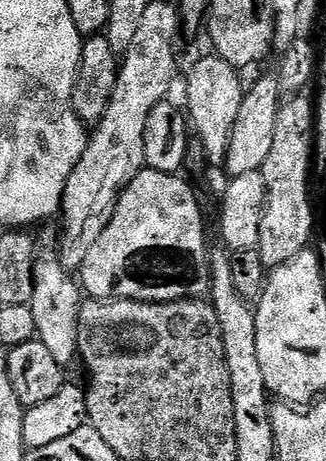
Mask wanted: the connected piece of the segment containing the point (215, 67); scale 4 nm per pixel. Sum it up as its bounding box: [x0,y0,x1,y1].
[184,53,244,165]

